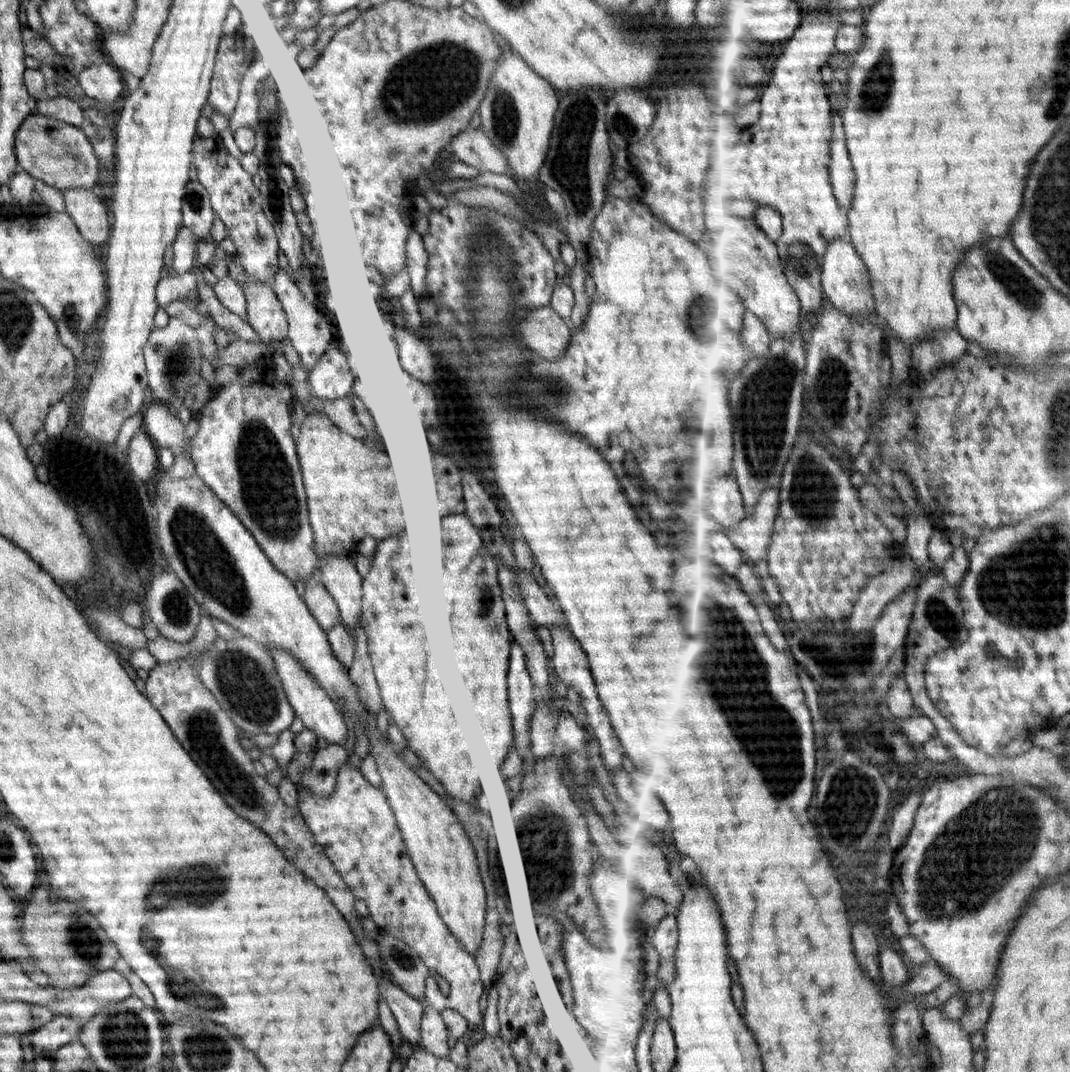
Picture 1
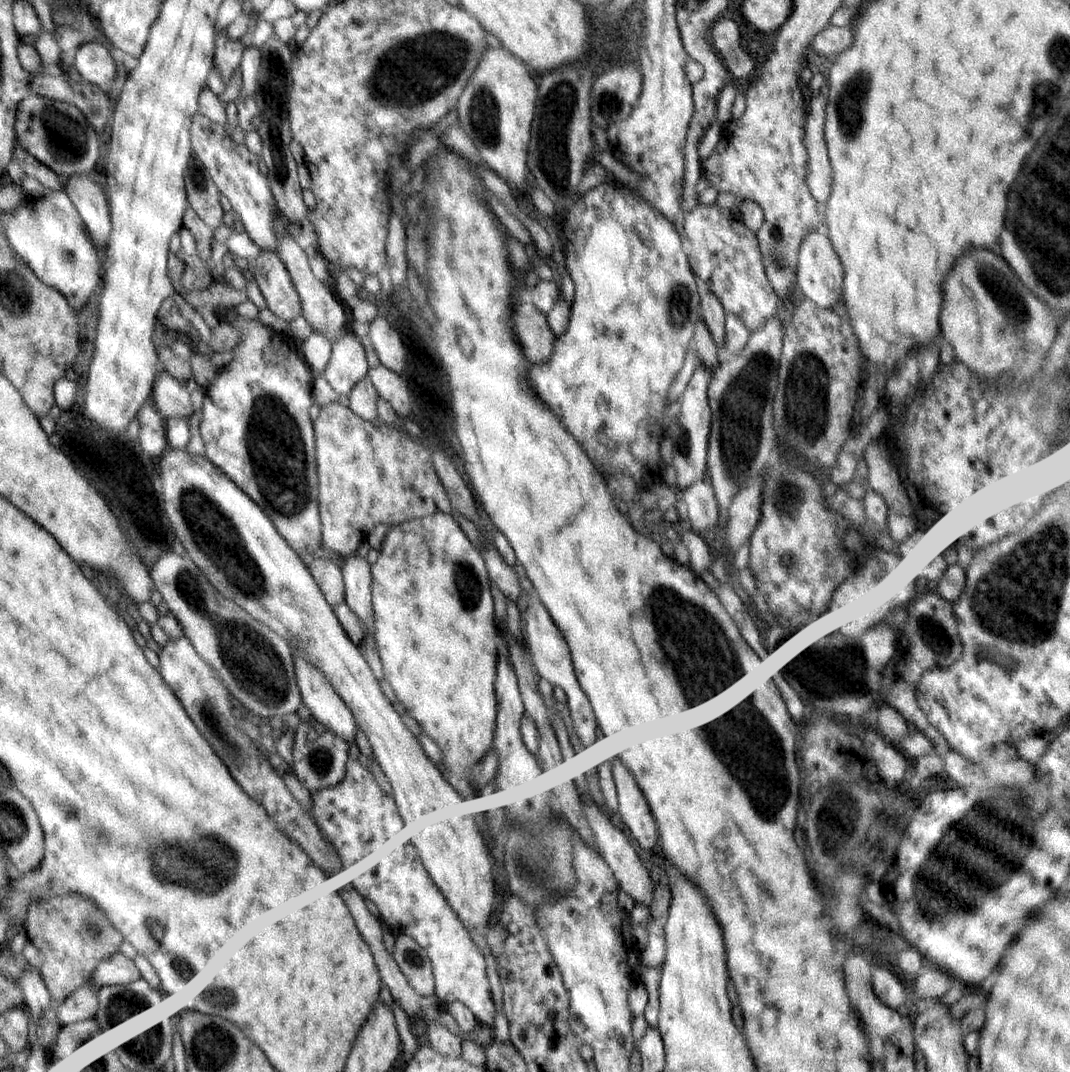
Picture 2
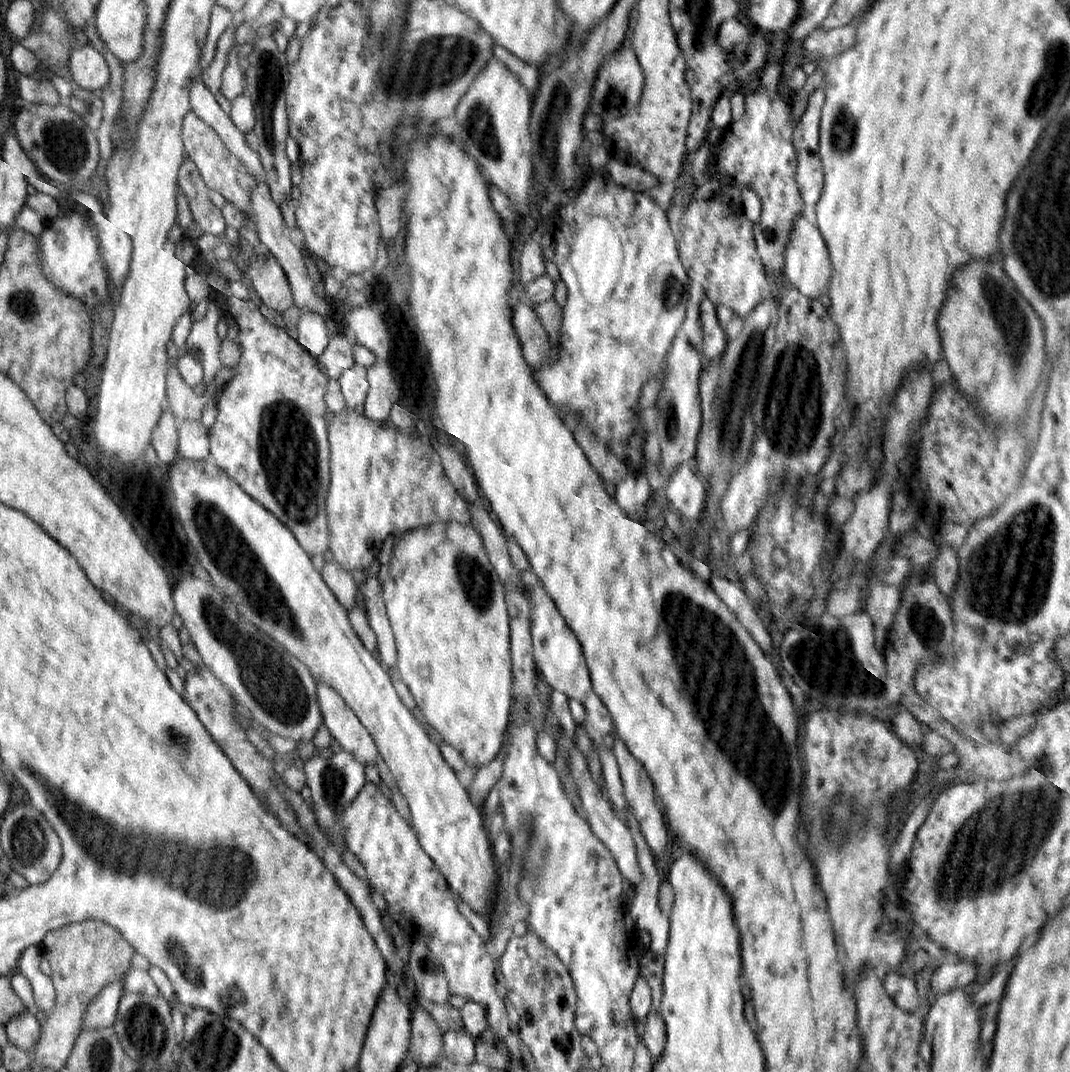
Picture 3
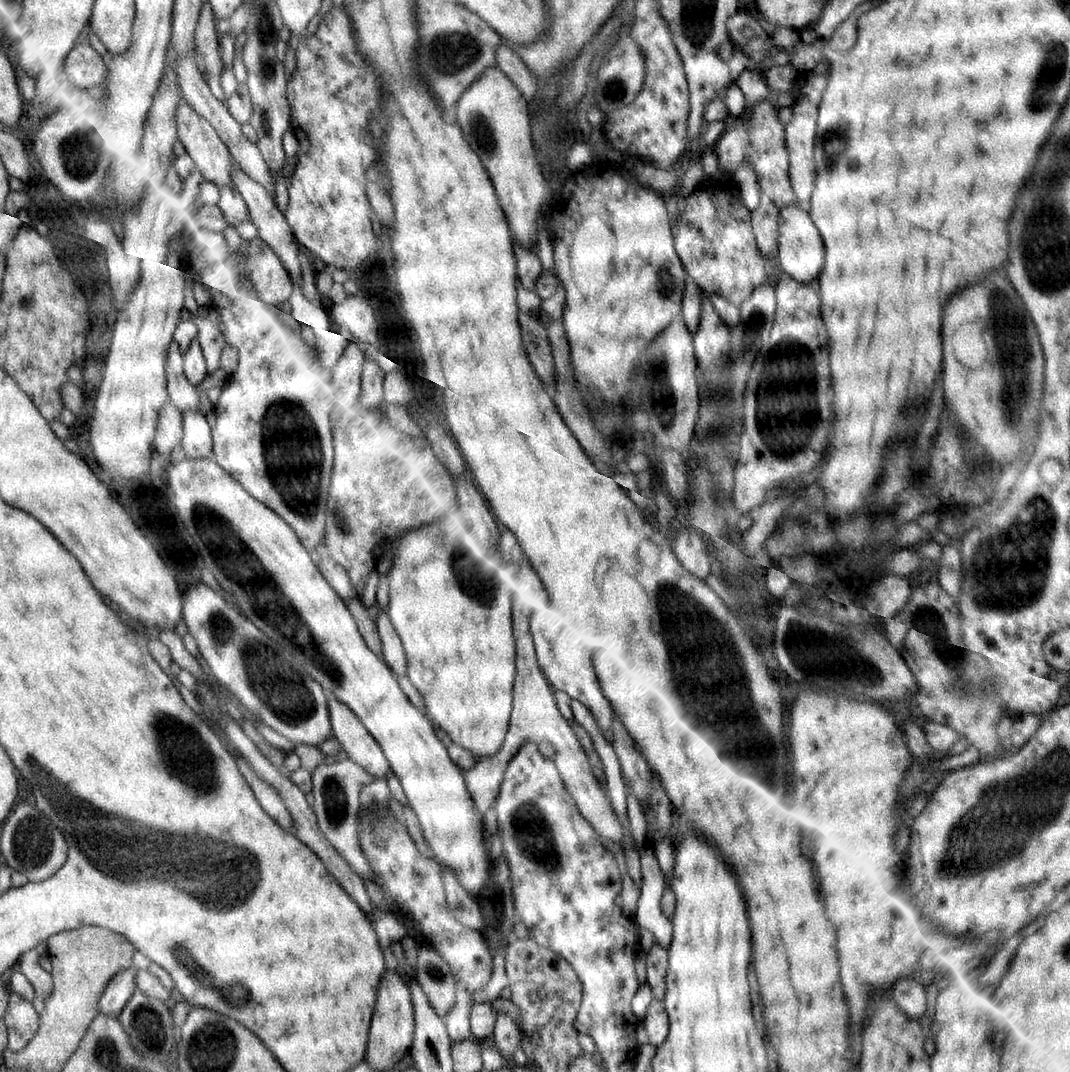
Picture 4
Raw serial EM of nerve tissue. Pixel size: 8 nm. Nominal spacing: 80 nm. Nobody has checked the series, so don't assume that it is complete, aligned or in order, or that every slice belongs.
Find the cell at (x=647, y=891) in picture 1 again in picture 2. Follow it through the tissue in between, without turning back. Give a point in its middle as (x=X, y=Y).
(x=633, y=878)

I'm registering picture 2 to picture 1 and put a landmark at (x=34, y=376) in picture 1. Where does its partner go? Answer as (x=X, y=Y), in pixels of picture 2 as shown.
(x=42, y=357)

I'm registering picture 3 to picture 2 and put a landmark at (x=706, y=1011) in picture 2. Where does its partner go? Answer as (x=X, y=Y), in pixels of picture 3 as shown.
(x=711, y=1007)

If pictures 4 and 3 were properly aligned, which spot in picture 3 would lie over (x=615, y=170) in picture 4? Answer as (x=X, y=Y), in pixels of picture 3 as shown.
(x=618, y=173)

